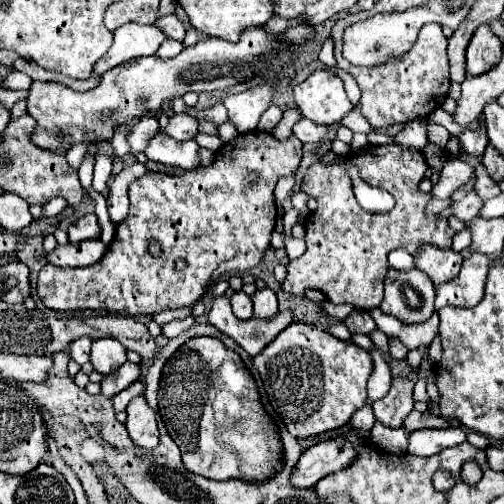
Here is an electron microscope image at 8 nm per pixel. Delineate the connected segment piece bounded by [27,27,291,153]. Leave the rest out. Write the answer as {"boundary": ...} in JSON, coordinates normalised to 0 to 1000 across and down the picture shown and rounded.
{"boundary":[[[510,54],[478,65],[470,85],[411,73],[407,81],[363,97],[347,117],[323,121],[315,113],[276,113],[252,121],[212,141],[200,165],[177,181],[145,181],[125,165],[65,161],[54,192],[54,224],[69,236],[62,280],[105,304],[137,300],[153,284],[220,280],[232,252],[292,232],[292,224],[315,224],[327,200],[363,192],[371,181],[399,185],[450,177],[502,149],[518,149],[522,141],[558,149],[573,125],[577,101],[562,97],[562,89],[554,89],[554,81],[522,54]]]}

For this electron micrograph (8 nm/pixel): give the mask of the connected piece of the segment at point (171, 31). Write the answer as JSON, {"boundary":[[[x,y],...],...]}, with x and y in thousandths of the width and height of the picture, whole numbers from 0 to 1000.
{"boundary":[[[327,30],[327,34],[315,34],[308,42],[308,50],[335,73],[335,77],[347,77],[347,81],[363,81],[367,73],[367,58],[363,58],[363,46],[347,34],[347,30]]]}

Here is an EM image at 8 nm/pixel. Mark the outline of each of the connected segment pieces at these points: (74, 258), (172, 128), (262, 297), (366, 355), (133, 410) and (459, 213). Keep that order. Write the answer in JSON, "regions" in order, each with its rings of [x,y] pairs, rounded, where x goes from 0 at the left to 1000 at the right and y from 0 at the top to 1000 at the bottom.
{"regions":[[[[173,474],[161,482],[133,482],[133,486],[113,486],[109,498],[93,502],[93,522],[109,530],[173,530],[196,518],[208,506],[212,490],[200,474]]],[[[343,228],[335,236],[335,248],[327,256],[319,256],[319,264],[343,272],[347,280],[375,280],[391,272],[391,248],[387,248],[387,232],[379,228]]],[[[526,569],[526,573],[510,573],[502,585],[502,609],[506,609],[506,621],[502,629],[514,629],[514,633],[534,633],[542,629],[554,613],[550,613],[550,585]]],[[[581,637],[565,649],[514,704],[502,708],[502,724],[510,728],[522,768],[530,776],[534,800],[546,808],[554,827],[562,831],[569,855],[585,871],[605,871],[621,863],[637,863],[645,855],[661,855],[692,839],[696,823],[728,804],[728,752],[740,736],[736,700],[704,685],[700,677],[677,677],[637,649]]],[[[264,788],[252,804],[252,851],[268,883],[284,891],[304,891],[315,879],[315,851],[312,851],[312,823],[292,804],[288,788]]],[[[935,379],[927,383],[919,395],[907,395],[907,399],[895,399],[895,415],[899,415],[899,427],[923,442],[938,438],[942,431],[950,431],[950,419],[954,419],[954,407],[958,407],[958,395]]]]}

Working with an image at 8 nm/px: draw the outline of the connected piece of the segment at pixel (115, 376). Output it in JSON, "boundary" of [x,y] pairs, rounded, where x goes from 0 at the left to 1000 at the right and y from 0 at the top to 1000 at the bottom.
{"boundary":[[[252,716],[232,736],[224,736],[224,740],[216,740],[216,744],[204,748],[204,756],[200,756],[200,780],[208,788],[228,788],[244,772],[252,772],[264,756],[272,756],[276,752],[276,740],[280,740],[276,724]]]}

